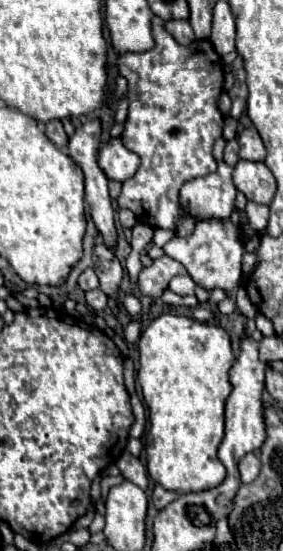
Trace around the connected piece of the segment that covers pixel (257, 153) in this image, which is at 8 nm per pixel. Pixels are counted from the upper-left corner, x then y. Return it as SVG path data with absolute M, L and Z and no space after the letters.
M247 127L237 137L239 141L239 157L247 161L265 161L265 145L255 127Z

